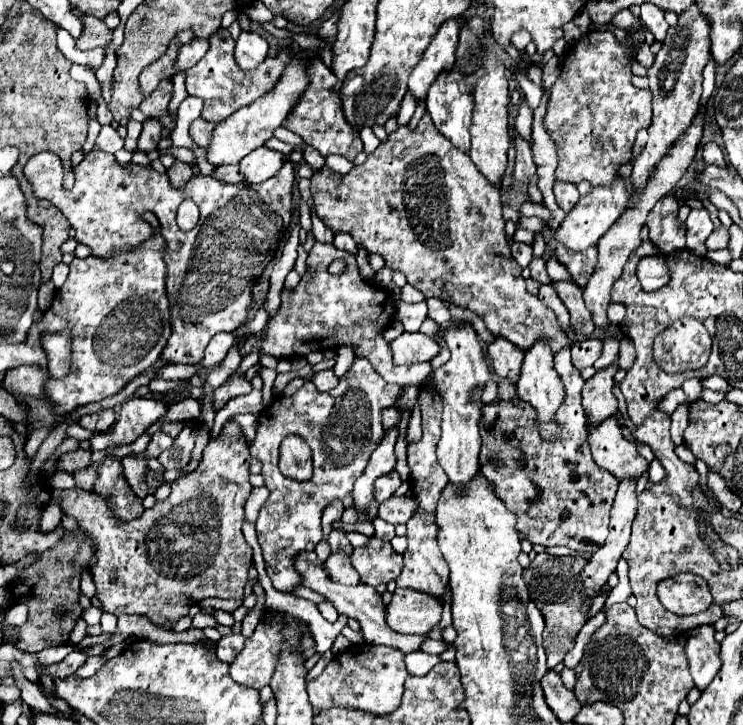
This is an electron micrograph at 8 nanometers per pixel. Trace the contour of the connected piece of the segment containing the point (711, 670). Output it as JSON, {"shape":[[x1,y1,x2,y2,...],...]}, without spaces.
{"shape":[[701,625,695,637,687,639,685,651,689,659,689,671,693,675,695,687,703,691,721,667,719,659,719,643,715,641,715,631,711,625]]}

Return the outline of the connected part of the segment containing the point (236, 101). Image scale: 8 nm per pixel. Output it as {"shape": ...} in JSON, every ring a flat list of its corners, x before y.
{"shape":[[219,29,213,37,209,37,209,41,211,47,205,53,205,57,199,63,195,63,191,69,187,69,187,93,203,99,201,117,213,125,221,123,240,107,253,103,259,95,265,95,271,83,279,79,279,71,283,71,283,63,287,63,287,59,293,53,291,49,281,49,277,57,263,61,257,69,243,71,235,63,233,49,231,49,231,35,227,29]]}

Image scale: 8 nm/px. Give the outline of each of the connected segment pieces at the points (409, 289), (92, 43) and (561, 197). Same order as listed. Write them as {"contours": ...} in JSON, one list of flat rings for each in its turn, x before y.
{"contours":[[[405,285,401,289,401,301,405,301,405,303,419,303,419,301,425,301,425,295,421,291,417,291,413,285]],[[79,11,79,15,83,15,83,23,87,23,87,27,83,29,81,39,76,40,76,46,83,51,95,49,95,47,105,47,111,41,111,29,97,17,85,15]],[[555,183,555,197,557,197,559,207,565,213,569,213,575,207,575,203,579,201,579,191,571,183]]]}

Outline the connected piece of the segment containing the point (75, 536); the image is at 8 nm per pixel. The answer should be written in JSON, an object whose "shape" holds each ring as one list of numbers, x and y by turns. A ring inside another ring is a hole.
{"shape":[[81,527,77,531,65,531,65,535,55,547,39,555,39,561,19,571,17,581,9,585,9,593,13,597,19,597,13,601,21,601,21,603,25,603,25,595,27,595,29,617,21,627,17,627,17,635,13,637,13,641,5,641,5,643,13,643,17,649,29,653,43,651,45,647,53,647,53,645,67,645,69,633,73,631,77,619,83,613,79,605,81,571,87,571,95,565,95,547,91,545,93,541,89,537,91,535],[53,607,69,607,69,615,65,619,55,619]]}

